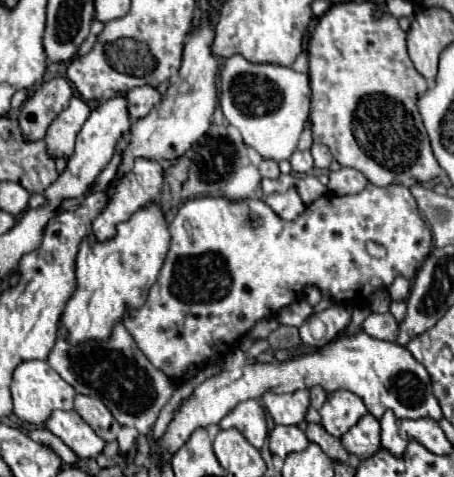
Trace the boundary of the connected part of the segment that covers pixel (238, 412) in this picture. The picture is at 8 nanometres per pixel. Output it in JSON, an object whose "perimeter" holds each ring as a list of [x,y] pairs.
{"perimeter":[[[241,401],[219,425],[221,429],[239,429],[243,433],[243,437],[257,449],[263,447],[265,439],[267,439],[267,423],[265,423],[265,411],[263,407],[253,401]]]}

